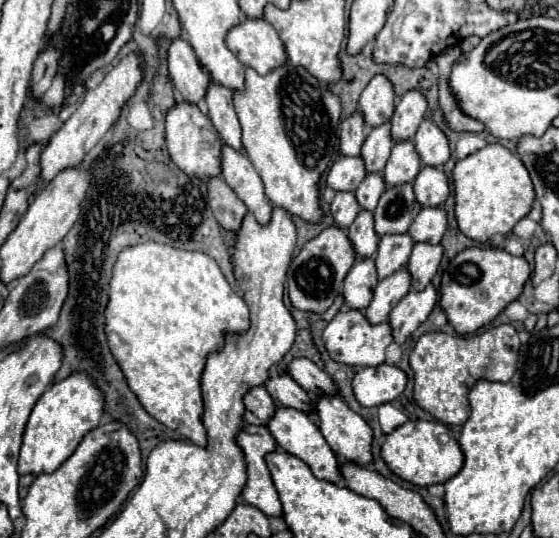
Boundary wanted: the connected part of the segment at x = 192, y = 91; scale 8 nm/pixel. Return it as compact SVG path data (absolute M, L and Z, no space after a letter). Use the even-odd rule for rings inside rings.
M180 37L180 39L174 39L172 45L170 45L170 51L168 51L168 69L170 69L170 79L174 87L174 96L177 103L184 101L196 105L196 103L202 103L204 101L204 89L208 89L208 71L198 63L196 55L194 55L194 49Z

